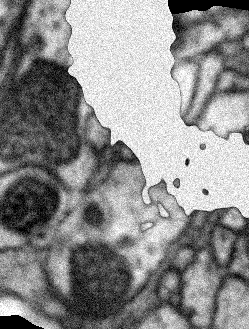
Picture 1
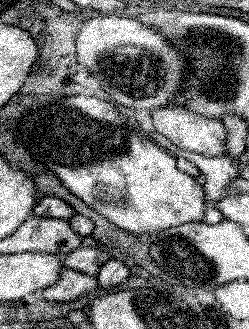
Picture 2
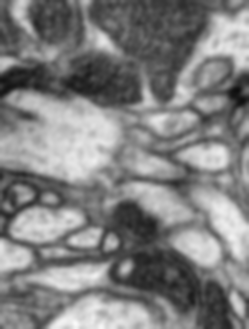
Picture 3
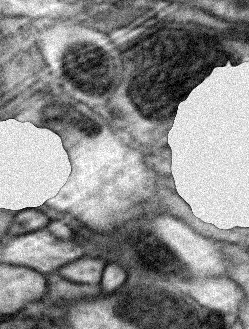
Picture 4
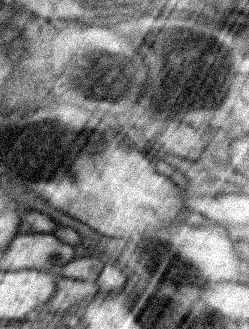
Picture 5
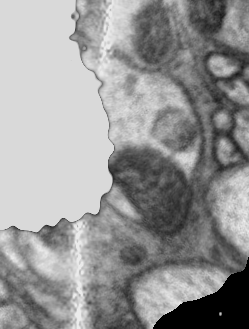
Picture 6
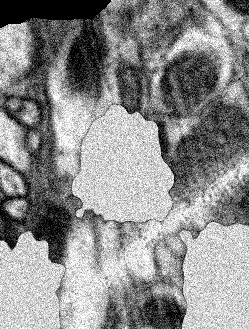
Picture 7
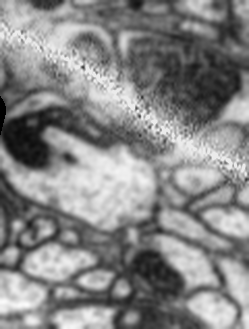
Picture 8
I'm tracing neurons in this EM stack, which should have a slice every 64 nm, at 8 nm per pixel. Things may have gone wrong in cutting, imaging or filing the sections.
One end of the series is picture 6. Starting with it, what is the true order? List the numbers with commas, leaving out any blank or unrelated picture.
6, 2, 5, 1, 4, 7, 8, 3

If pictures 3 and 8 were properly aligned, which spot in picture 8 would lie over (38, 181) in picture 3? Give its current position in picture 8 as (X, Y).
(61, 218)

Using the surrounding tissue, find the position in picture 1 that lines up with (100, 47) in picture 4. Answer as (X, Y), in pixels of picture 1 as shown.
(2, 194)

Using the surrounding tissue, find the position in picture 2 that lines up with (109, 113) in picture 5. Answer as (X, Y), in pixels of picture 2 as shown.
(128, 107)

